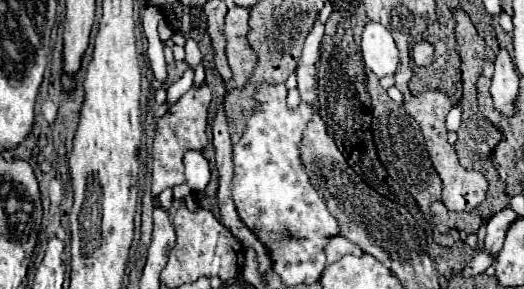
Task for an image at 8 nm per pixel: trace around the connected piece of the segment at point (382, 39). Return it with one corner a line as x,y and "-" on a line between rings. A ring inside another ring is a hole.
368,22
362,32
362,58
364,66
378,78
394,76
398,68
398,50
388,28

